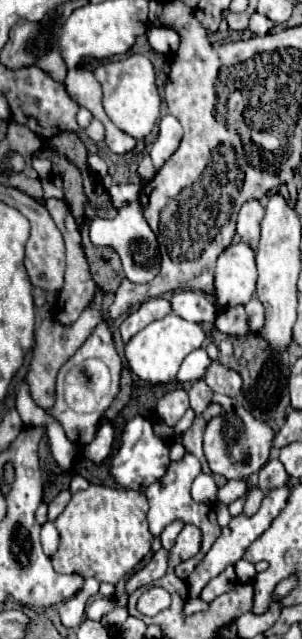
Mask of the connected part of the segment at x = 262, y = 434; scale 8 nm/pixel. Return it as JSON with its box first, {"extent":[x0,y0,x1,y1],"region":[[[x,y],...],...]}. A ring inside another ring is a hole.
{"extent":[203,408,275,504],"region":[[[245,408],[225,410],[223,414],[209,420],[205,428],[205,436],[203,436],[205,458],[213,474],[221,474],[229,480],[223,488],[217,490],[219,504],[229,504],[245,494],[247,484],[241,480],[249,480],[251,474],[259,472],[265,466],[265,462],[269,460],[271,446],[273,446],[273,436],[275,436],[273,430],[265,422],[259,422],[257,418],[253,418]]]}

